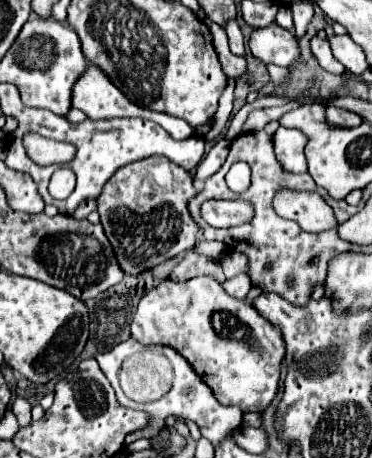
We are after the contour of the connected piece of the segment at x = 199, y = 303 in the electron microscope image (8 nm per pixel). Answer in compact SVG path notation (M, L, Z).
M210 277L164 281L138 303L132 337L142 345L170 345L182 353L206 381L222 405L236 405L244 413L264 411L278 391L284 339L276 325L264 319L250 303L230 297Z

